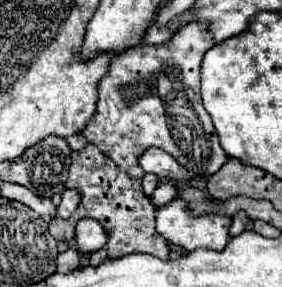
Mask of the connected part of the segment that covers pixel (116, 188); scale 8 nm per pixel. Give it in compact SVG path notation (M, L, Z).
M87 144L81 152L71 152L71 166L69 166L69 178L65 182L65 188L77 190L81 194L79 208L73 212L69 220L53 218L49 222L49 232L57 240L71 240L73 230L79 218L95 218L101 222L101 226L109 234L109 242L93 252L91 256L91 266L99 266L107 258L121 258L127 254L143 252L143 254L153 254L161 260L167 260L169 256L169 246L165 238L161 238L155 230L155 208L151 200L143 194L141 190L141 180L139 178L129 178L119 166L105 156L95 144Z

